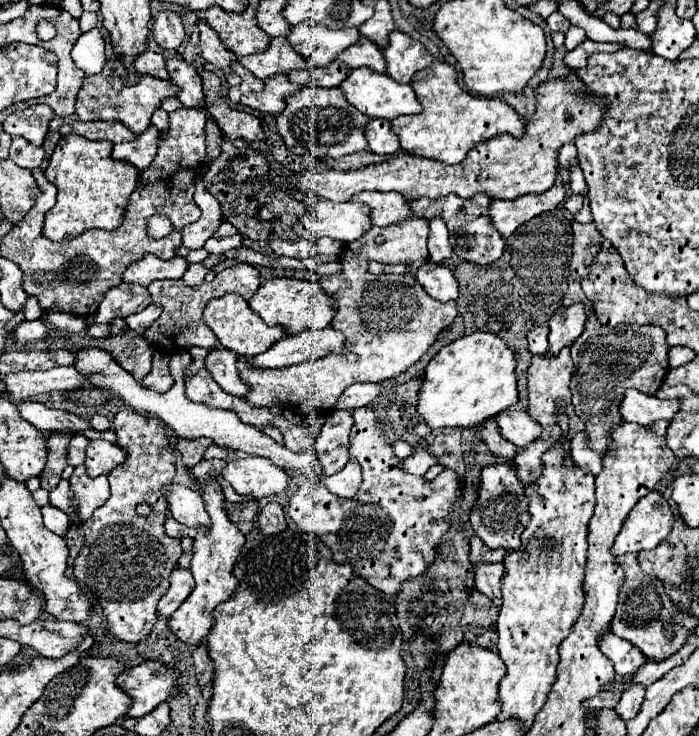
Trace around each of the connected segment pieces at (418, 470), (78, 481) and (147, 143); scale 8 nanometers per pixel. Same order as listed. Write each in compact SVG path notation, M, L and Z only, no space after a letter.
M421 449L421 451L417 451L413 457L401 461L401 463L403 463L403 469L405 469L405 471L409 471L409 473L413 473L413 475L423 475L431 465L437 463L437 457L435 457L433 453L429 453L429 451Z
M79 465L75 467L73 475L73 495L75 495L75 501L79 503L79 509L77 509L77 515L81 521L89 519L93 515L93 511L97 507L101 507L107 499L109 499L109 483L107 483L107 477L101 475L101 477L87 477L85 473L85 465Z
M149 127L141 137L137 137L131 143L119 143L113 147L111 157L119 159L119 161L127 161L133 167L137 167L139 171L145 171L145 167L149 167L149 163L155 159L157 155L157 127Z

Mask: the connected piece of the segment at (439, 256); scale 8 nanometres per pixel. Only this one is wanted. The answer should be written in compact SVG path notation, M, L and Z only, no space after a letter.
M441 217L429 219L429 255L433 263L441 263L443 259L449 259L453 249L449 245L449 233L445 227L445 221Z

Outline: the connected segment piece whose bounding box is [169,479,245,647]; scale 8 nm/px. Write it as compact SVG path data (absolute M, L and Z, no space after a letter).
M207 479L203 481L203 485L197 483L197 487L201 489L203 493L203 501L205 501L205 507L207 507L207 513L211 517L211 527L209 531L199 531L197 537L195 537L195 543L193 543L193 559L191 559L191 573L193 573L193 579L195 579L195 589L193 593L181 603L181 607L173 613L173 617L169 619L169 629L175 633L175 637L179 641L183 641L185 645L191 645L191 647L197 647L203 643L203 639L207 637L207 633L211 631L213 627L213 609L227 601L235 589L237 589L237 579L231 575L233 571L233 565L241 553L241 547L245 543L245 537L243 533L237 529L237 525L233 525L227 517L227 511L225 511L225 497L221 495L221 487L217 485L217 481L213 479Z

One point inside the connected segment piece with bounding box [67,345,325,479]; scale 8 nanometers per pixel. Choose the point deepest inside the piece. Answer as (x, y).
(188, 419)

